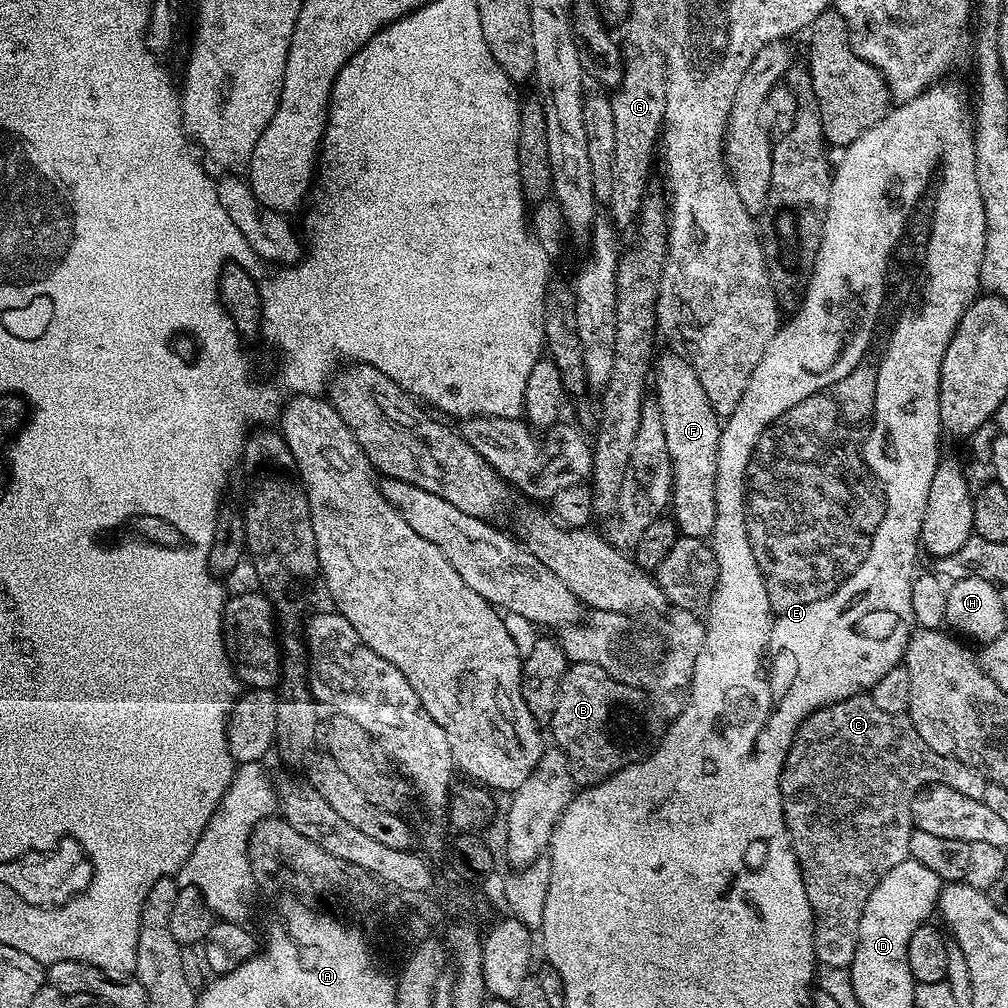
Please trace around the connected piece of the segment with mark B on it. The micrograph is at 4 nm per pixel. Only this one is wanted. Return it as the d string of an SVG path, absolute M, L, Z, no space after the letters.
M569 663L566 674L560 680L558 706L554 706L550 731L556 739L553 740L555 747L568 756L573 781L580 786L597 784L607 776L621 772L627 764L635 764L641 759L654 744L652 719L656 716L655 710L657 711L647 692L615 680L610 674L606 674L606 670L602 670L602 666Z

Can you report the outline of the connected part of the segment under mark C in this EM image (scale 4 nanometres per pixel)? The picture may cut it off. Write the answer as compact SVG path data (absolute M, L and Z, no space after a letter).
M861 694L846 698L842 702L834 702L830 706L819 708L817 712L804 719L802 726L796 731L796 737L790 746L788 757L784 760L784 769L780 775L780 793L784 803L784 821L792 839L792 848L796 851L796 860L800 864L802 882L806 886L806 898L810 898L810 906L812 907L814 950L816 951L817 965L824 967L825 964L828 968L851 969L854 962L854 950L858 946L858 926L862 918L862 910L870 898L873 886L887 872L894 870L894 866L898 866L898 862L909 859L908 843L914 827L912 823L912 800L916 793L929 784L945 784L954 790L958 790L958 794L966 794L966 798L983 800L988 783L989 781L984 773L977 768L972 768L970 765L962 763L961 760L955 760L953 756L943 756L934 750L930 750L930 746L926 746L926 742L922 742L922 738L911 720L904 716L886 714L886 710L878 710L878 706L874 706L871 695Z

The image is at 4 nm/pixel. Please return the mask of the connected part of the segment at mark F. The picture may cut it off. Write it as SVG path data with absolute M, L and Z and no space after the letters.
M668 352L654 364L654 403L662 414L662 430L672 459L672 499L670 516L679 535L703 540L711 537L716 517L716 475L721 417L716 415L706 390L698 382L694 366L683 355Z

